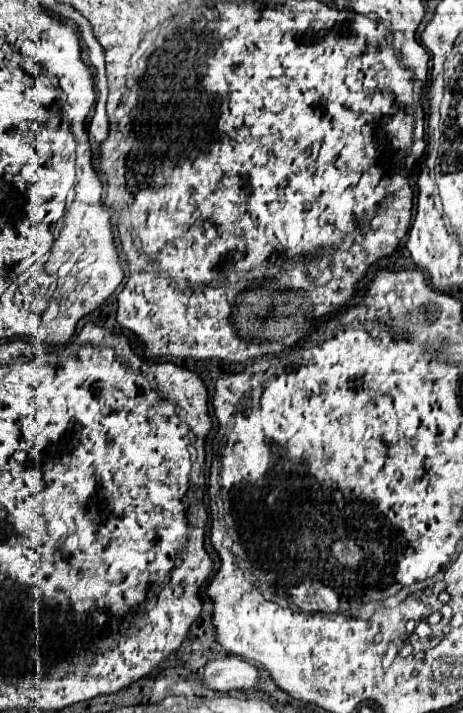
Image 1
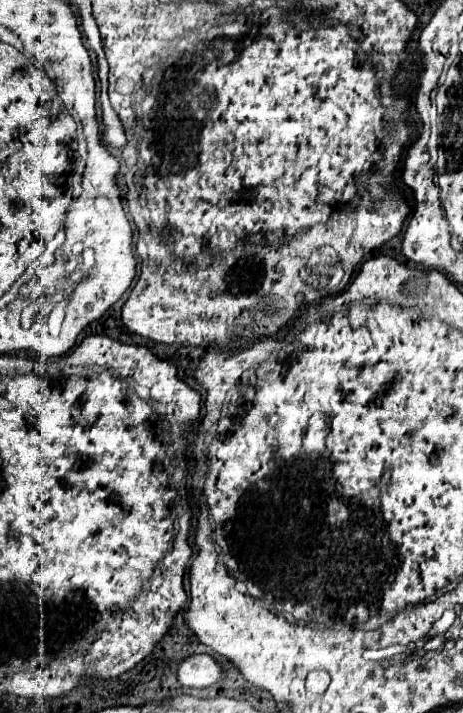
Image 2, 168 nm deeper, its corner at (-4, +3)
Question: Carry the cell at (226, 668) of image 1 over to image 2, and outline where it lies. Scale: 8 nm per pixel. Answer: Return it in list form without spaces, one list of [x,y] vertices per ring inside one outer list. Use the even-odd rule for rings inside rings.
[[[193,654],[179,662],[177,680],[187,688],[209,688],[223,680],[223,670],[209,654]]]

